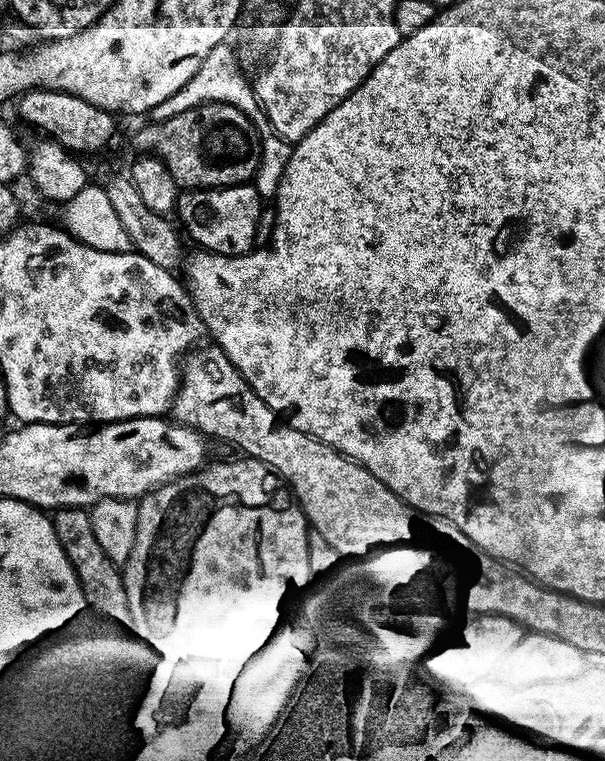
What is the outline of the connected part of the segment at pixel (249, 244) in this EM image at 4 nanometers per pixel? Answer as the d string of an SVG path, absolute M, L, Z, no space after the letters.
M251 183L239 184L238 186L230 186L229 188L197 188L195 190L184 190L180 193L180 199L176 202L176 207L174 209L175 215L180 215L179 223L182 225L184 223L183 231L186 233L188 231L188 236L190 239L196 243L205 252L217 252L223 256L242 256L251 251L253 251L254 245L256 244L256 227L258 226L258 218L260 217L260 209L262 207L262 197L259 192L256 191L255 187Z

